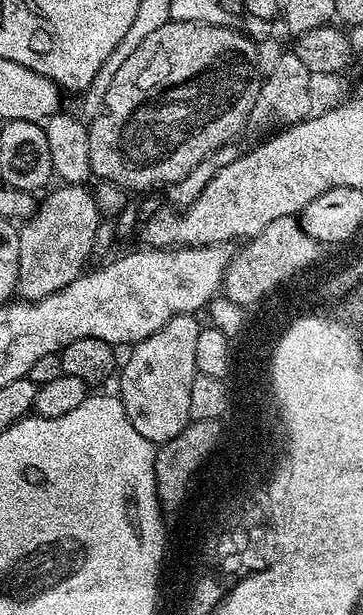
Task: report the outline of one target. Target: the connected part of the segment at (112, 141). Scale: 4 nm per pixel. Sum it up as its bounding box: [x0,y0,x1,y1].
[87,20,262,192]

